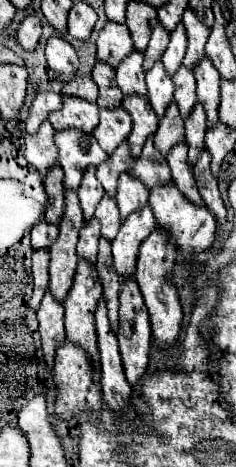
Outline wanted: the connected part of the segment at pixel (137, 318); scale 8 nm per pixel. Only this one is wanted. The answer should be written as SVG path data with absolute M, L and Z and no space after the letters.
M126 277L122 281L118 343L120 343L120 355L122 355L126 379L130 385L136 385L136 381L144 375L148 367L152 329L150 329L150 317L144 305L144 297L134 277Z

